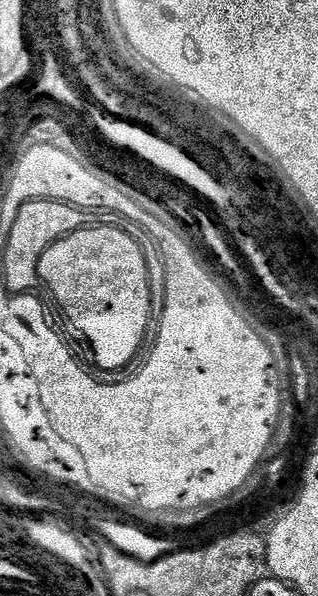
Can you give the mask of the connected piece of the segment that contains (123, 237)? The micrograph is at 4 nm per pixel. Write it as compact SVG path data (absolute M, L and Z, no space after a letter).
M95 228L88 232L71 232L61 238L59 248L51 248L51 252L43 256L43 265L39 267L39 280L51 280L55 296L67 304L62 313L65 320L79 328L95 355L96 366L107 372L125 367L138 354L151 320L151 276L147 273L147 256L135 238L121 228L115 232L99 232Z

